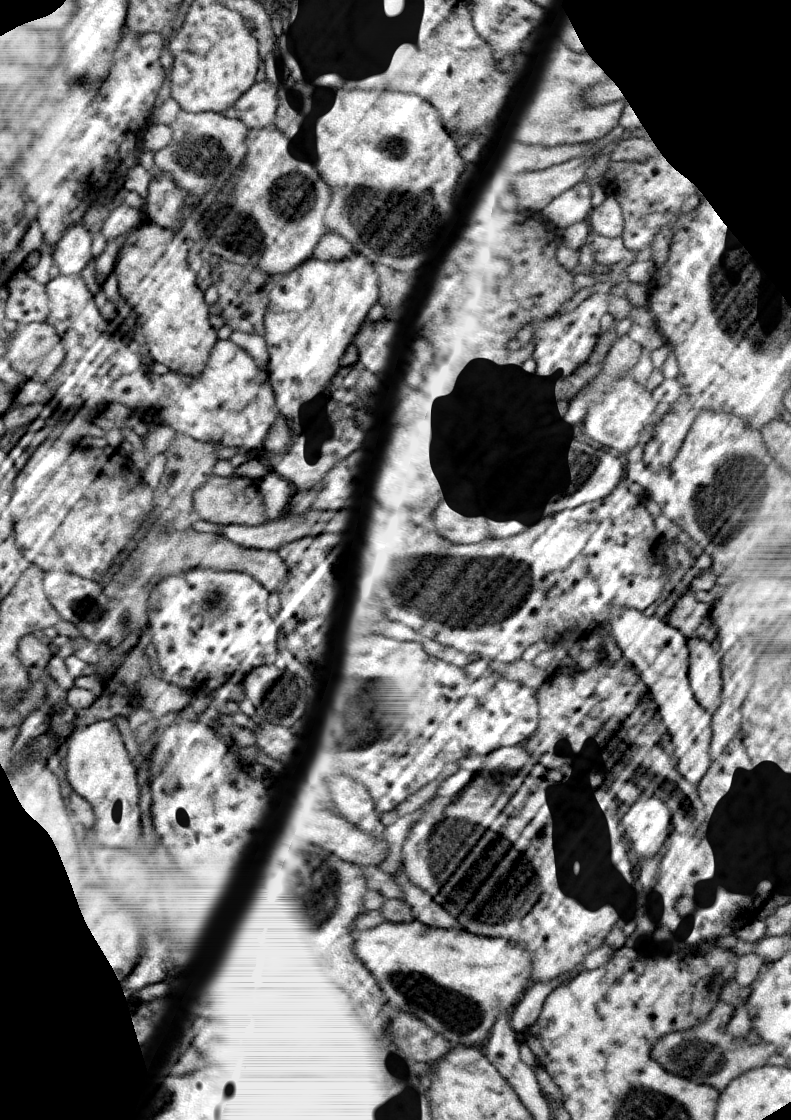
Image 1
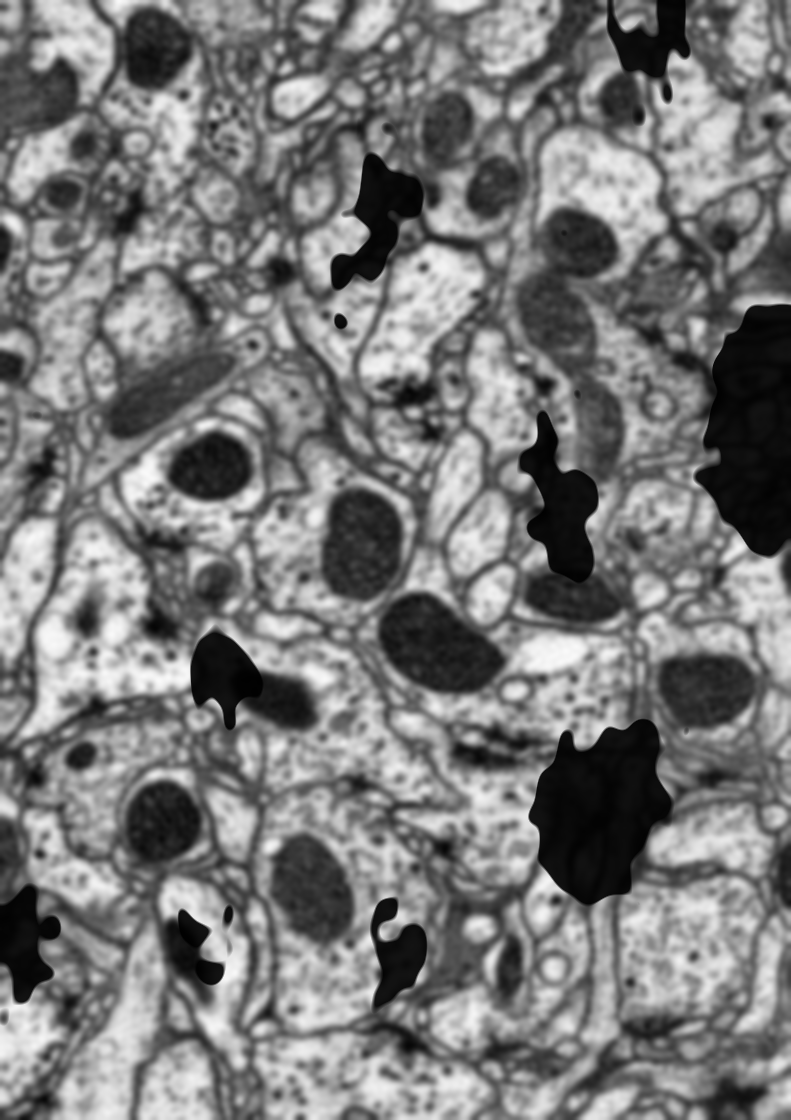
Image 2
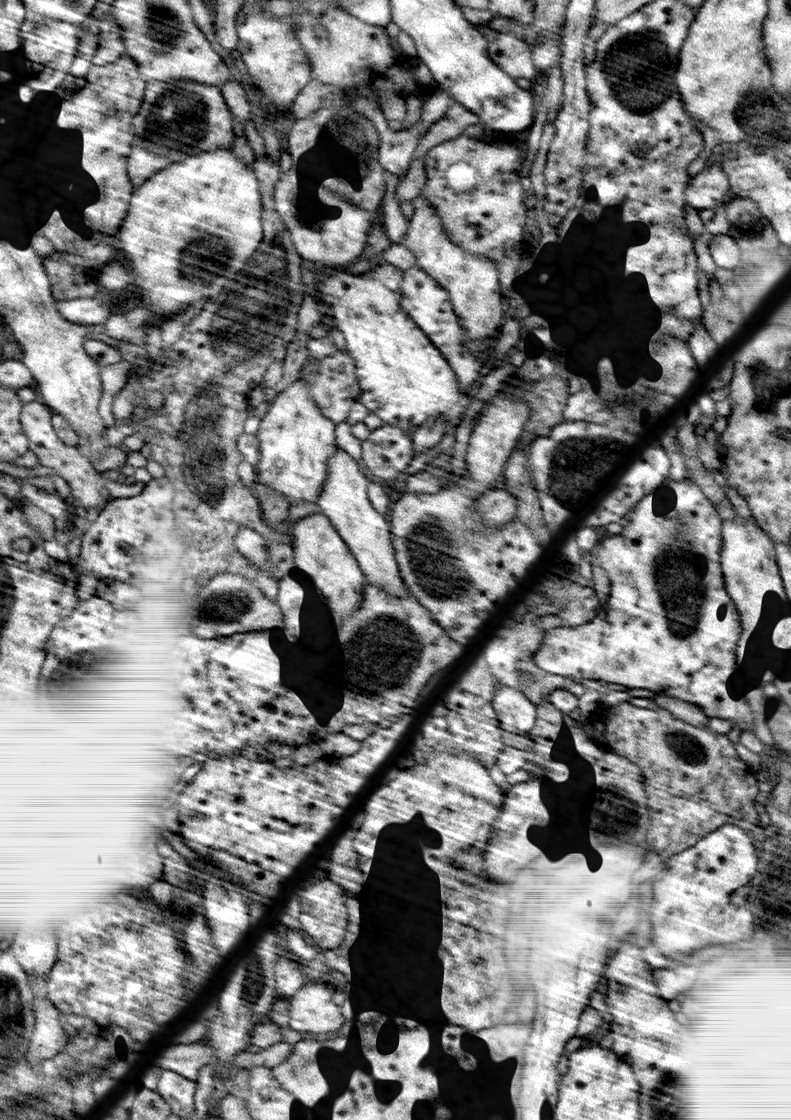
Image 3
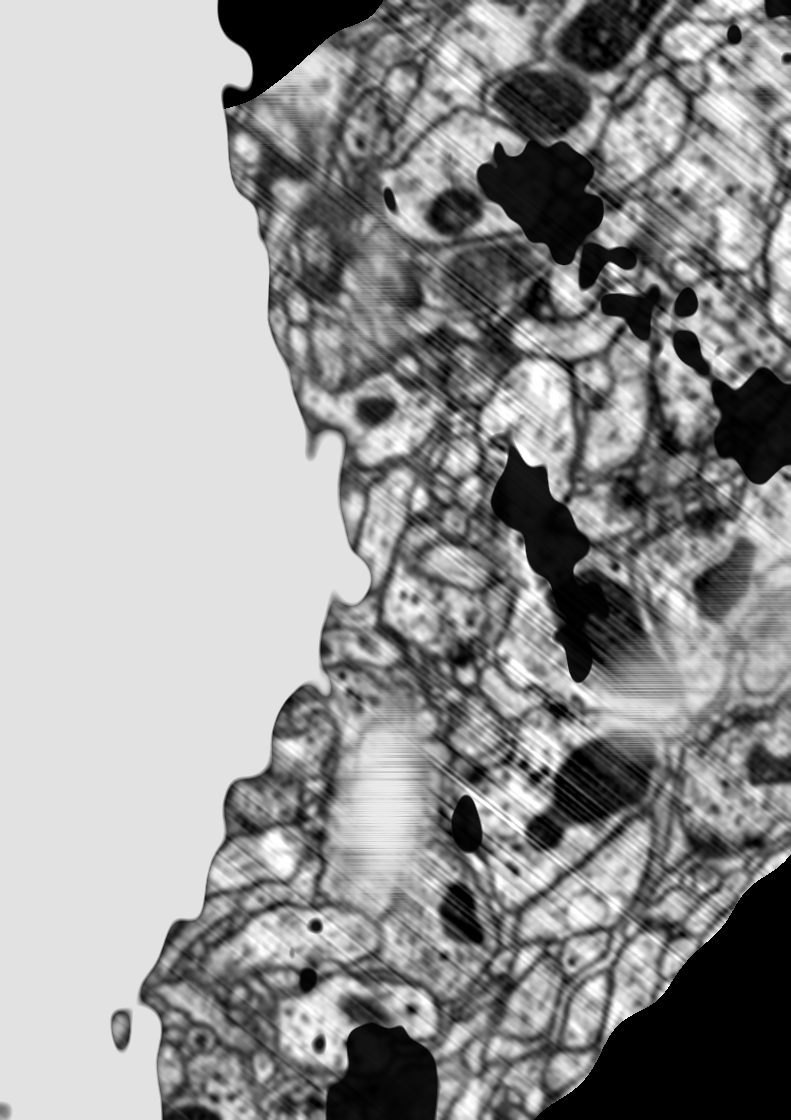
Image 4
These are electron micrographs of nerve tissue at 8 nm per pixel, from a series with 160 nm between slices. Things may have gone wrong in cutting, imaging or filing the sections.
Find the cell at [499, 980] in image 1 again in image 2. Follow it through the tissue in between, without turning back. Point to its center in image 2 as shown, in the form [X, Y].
[210, 955]

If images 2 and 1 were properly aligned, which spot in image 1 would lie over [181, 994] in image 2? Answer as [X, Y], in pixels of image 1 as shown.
[431, 1023]

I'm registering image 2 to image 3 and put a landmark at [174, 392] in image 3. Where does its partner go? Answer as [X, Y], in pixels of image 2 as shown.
[623, 386]

